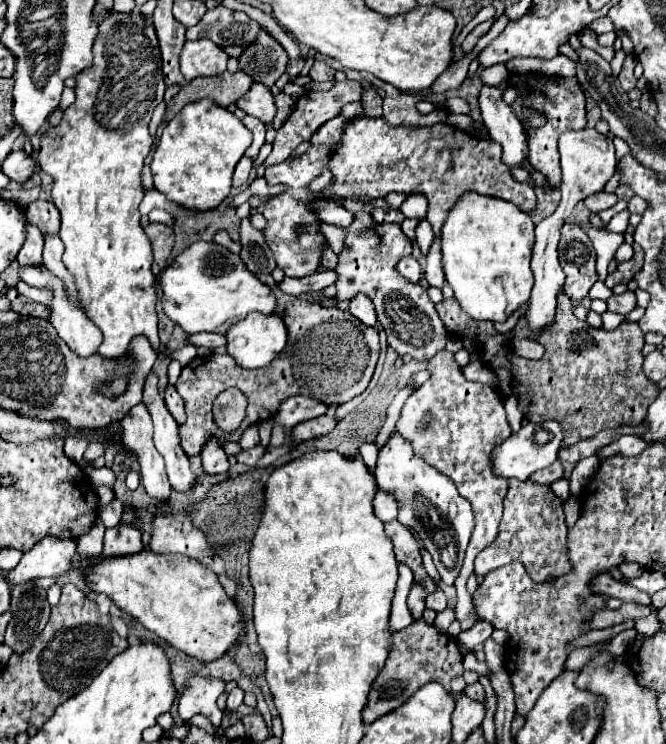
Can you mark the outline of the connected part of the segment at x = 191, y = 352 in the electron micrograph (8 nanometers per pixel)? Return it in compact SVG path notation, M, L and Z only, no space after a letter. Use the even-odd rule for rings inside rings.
M187 346L187 348L183 348L183 350L175 350L175 352L173 352L173 358L179 360L181 366L187 366L195 356L197 356L195 346Z

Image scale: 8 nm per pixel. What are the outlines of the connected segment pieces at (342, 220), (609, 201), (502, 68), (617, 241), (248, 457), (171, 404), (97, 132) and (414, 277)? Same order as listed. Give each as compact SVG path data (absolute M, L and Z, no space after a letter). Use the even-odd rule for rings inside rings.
M319 200L313 204L313 210L317 214L317 218L321 218L323 222L329 222L333 226L347 226L349 220L353 220L353 214L347 212L343 206L339 206L337 202L331 200Z
M603 190L601 194L593 194L593 196L585 198L583 202L585 202L585 206L587 206L591 212L601 212L601 210L613 206L613 204L617 202L617 196L615 196L615 194L609 194L609 192Z
M503 63L495 64L486 68L481 73L481 80L485 84L497 86L505 82L509 77L509 71Z
M591 224L585 228L585 232L587 232L587 236L593 242L595 252L597 252L597 274L599 274L599 280L605 280L607 278L607 266L613 260L617 248L621 246L623 234L613 234L613 232L607 232L605 228L597 230Z
M255 446L255 448L251 448L251 450L241 450L235 458L237 458L237 462L239 462L239 464L255 466L255 464L257 464L257 460L263 456L263 452L265 452L265 448L263 448L263 446Z
M167 386L165 390L165 404L171 412L171 416L177 420L177 424L185 422L185 408L183 408L183 398L177 394L175 386Z
M137 8L129 14L111 10L109 18L99 24L93 56L93 66L75 76L77 100L65 110L65 116L57 126L49 126L41 134L39 166L43 172L53 176L53 204L61 212L59 238L65 246L63 262L75 276L81 304L85 306L91 322L95 322L103 332L99 352L105 358L119 358L125 354L127 344L137 334L147 336L153 348L159 352L155 310L157 290L151 270L153 254L151 244L141 228L141 216L137 210L145 196L139 176L143 160L151 150L147 126L155 106L163 102L165 94L159 38L153 24L149 24L149 18Z
M405 256L405 258L401 258L399 264L397 264L397 272L403 274L409 282L419 282L419 280L423 278L423 274L421 274L421 266L419 266L419 262L417 262L413 256Z

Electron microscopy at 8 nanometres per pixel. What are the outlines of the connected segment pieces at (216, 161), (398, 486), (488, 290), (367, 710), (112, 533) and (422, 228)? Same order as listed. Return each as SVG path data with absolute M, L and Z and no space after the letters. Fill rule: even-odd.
M211 98L191 102L163 128L151 160L153 184L167 200L183 208L199 212L213 210L229 196L235 164L249 144L251 134L233 112L221 108Z
M393 432L389 440L379 448L375 478L379 490L391 494L397 502L397 520L421 538L425 550L433 556L439 576L445 584L453 584L465 558L465 550L473 532L471 504L459 496L455 484L439 470L433 470L421 456L413 452L409 440L399 432Z
M465 192L449 210L441 228L443 272L453 288L461 308L475 320L503 322L529 300L533 288L533 272L529 266L535 224L527 212L521 212L511 202Z
M415 620L411 626L399 630L393 634L391 638L391 650L389 650L389 658L383 666L383 670L379 672L379 676L375 678L375 682L371 684L371 692L369 692L369 700L363 708L363 722L371 724L377 718L381 718L383 714L399 708L415 690L419 690L423 684L427 682L439 682L445 686L445 690L449 690L449 684L453 678L463 674L463 654L459 650L457 638L449 636L447 632L437 630L435 626L423 622L423 620Z
M117 526L105 530L105 546L101 556L103 558L117 558L117 556L133 556L143 550L141 544L141 530L135 526Z
M421 220L421 222L417 224L417 246L419 246L419 250L421 250L423 254L429 252L431 244L433 244L433 238L435 238L433 228L429 226L427 220Z

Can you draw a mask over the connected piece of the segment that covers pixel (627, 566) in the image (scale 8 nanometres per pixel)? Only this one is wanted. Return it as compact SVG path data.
M625 562L625 564L619 566L619 570L621 570L623 576L629 578L629 580L631 580L631 578L637 578L637 576L643 574L643 566L637 564L637 562Z

